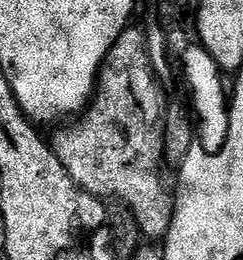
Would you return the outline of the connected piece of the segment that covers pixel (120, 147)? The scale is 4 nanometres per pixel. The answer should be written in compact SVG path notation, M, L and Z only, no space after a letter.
M128 26L111 47L107 59L99 69L99 79L95 85L93 99L85 111L74 121L68 132L59 132L53 139L53 147L61 166L73 178L78 188L83 188L91 196L120 200L126 211L135 215L140 233L148 241L159 242L166 237L171 219L175 213L172 189L167 189L163 181L165 153L163 151L163 122L165 119L165 89L155 78L151 66L151 55L147 49L147 33L142 27Z

